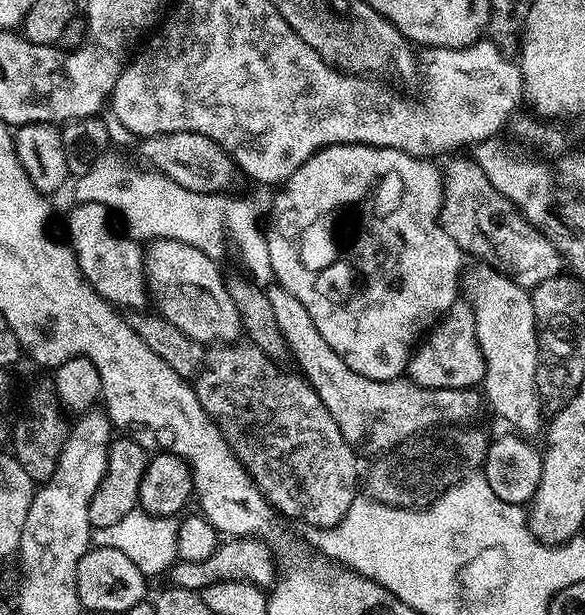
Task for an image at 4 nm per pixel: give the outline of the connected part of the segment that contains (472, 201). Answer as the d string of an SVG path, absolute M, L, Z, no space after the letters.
M453 156L443 166L445 201L441 208L441 227L466 255L474 254L484 265L507 275L515 284L532 291L545 280L560 275L563 259L560 252L530 224L479 168L472 157Z

